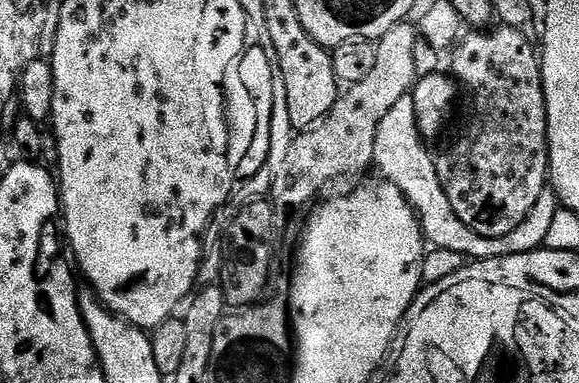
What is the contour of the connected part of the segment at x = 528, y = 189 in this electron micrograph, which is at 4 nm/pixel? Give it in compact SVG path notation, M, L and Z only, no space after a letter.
M497 26L492 30L473 30L468 34L470 36L467 37L468 35L466 35L452 51L453 69L451 72L456 83L463 89L464 95L465 92L469 95L469 121L466 122L461 137L442 156L436 157L437 173L439 174L439 182L443 186L447 198L451 201L451 210L455 210L455 214L459 214L459 222L471 226L471 230L475 230L475 234L483 234L487 238L499 238L503 234L511 234L511 230L515 230L515 226L519 226L519 222L523 222L527 218L527 214L531 214L535 202L539 202L539 194L543 194L543 190L550 183L547 106L545 105L545 91L541 81L541 57L534 41L530 37L524 36L518 28Z

